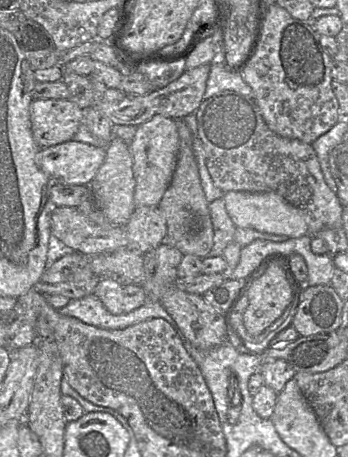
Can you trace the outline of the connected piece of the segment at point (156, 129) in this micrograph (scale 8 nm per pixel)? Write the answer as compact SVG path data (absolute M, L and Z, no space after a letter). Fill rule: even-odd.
M162 115L137 126L132 142L128 145L133 160L135 178L135 206L157 206L172 179L179 153L179 135L176 120Z

